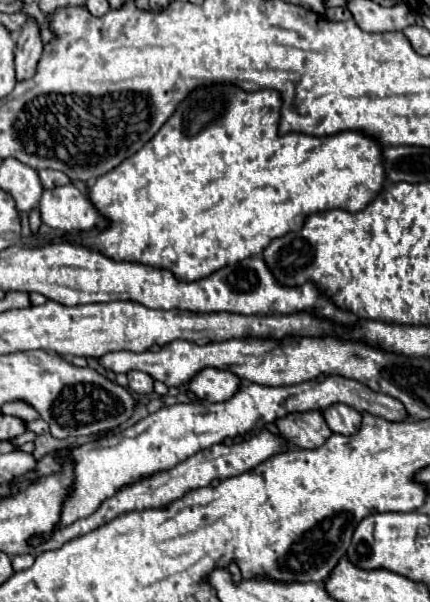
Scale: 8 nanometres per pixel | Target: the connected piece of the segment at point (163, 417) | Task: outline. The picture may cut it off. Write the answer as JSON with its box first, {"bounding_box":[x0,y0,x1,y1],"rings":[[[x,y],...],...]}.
{"bounding_box":[61,377,407,525],"rings":[[[325,377],[323,381],[305,381],[299,385],[285,387],[265,387],[251,381],[243,381],[237,393],[223,403],[179,403],[171,407],[163,407],[157,413],[141,419],[133,427],[119,431],[109,437],[93,439],[83,443],[79,449],[71,451],[71,459],[75,463],[75,483],[69,499],[63,505],[61,525],[71,525],[81,517],[89,517],[107,497],[113,497],[123,485],[135,483],[139,477],[149,477],[157,471],[165,471],[175,467],[179,461],[195,455],[199,449],[221,443],[227,437],[245,435],[251,429],[259,429],[275,419],[293,413],[293,411],[323,411],[333,403],[345,403],[355,407],[359,413],[371,413],[389,421],[407,419],[403,405],[385,395],[375,393],[363,383],[345,377]]]}

